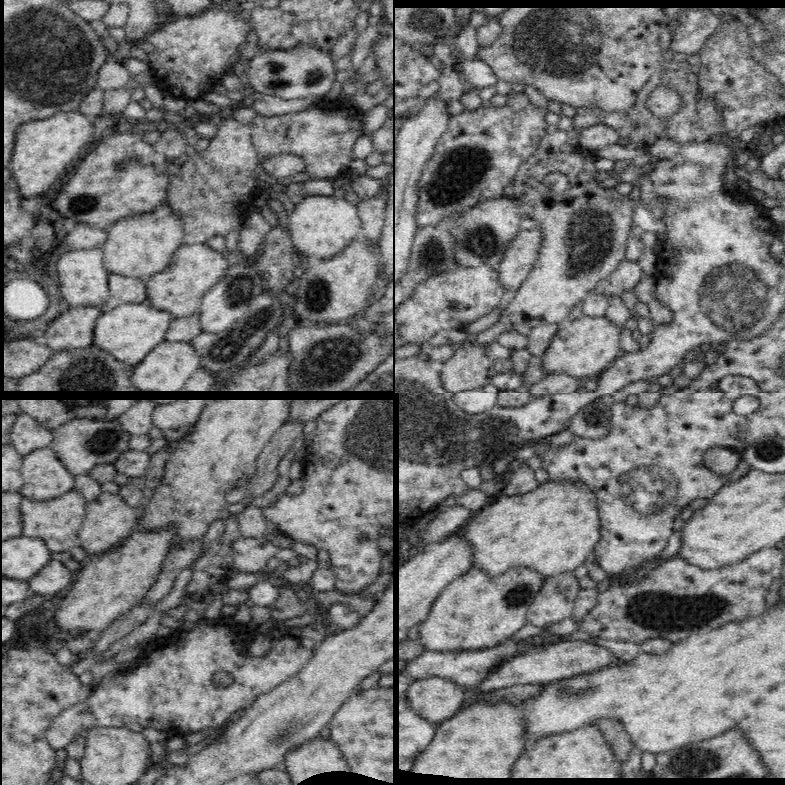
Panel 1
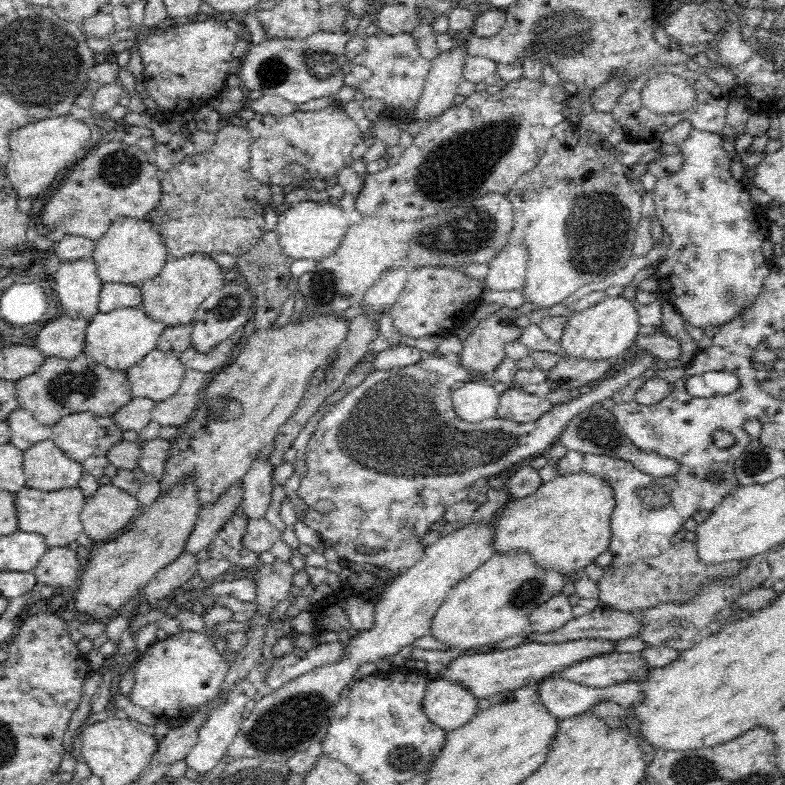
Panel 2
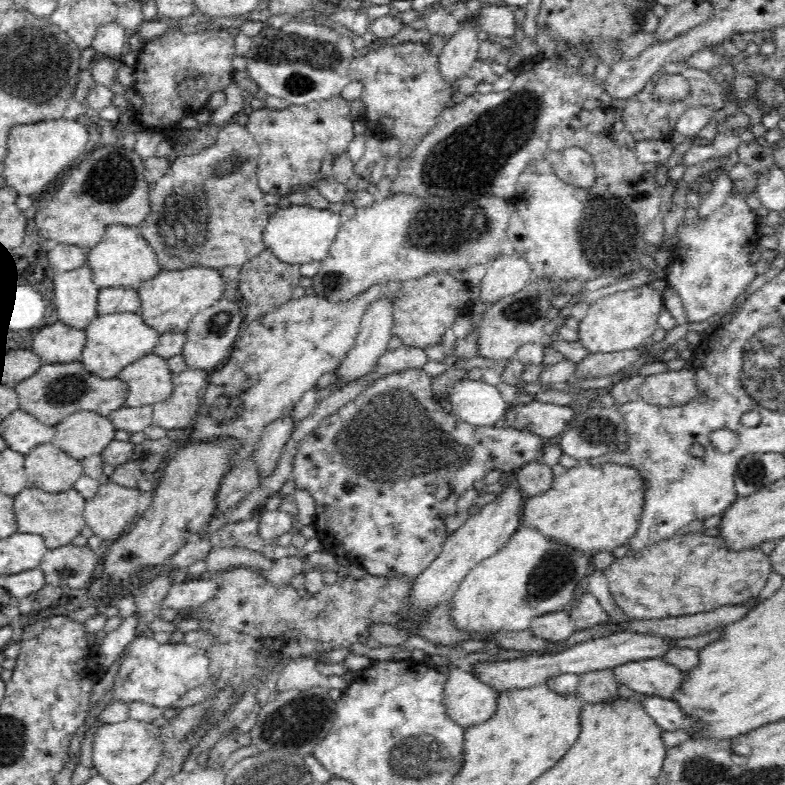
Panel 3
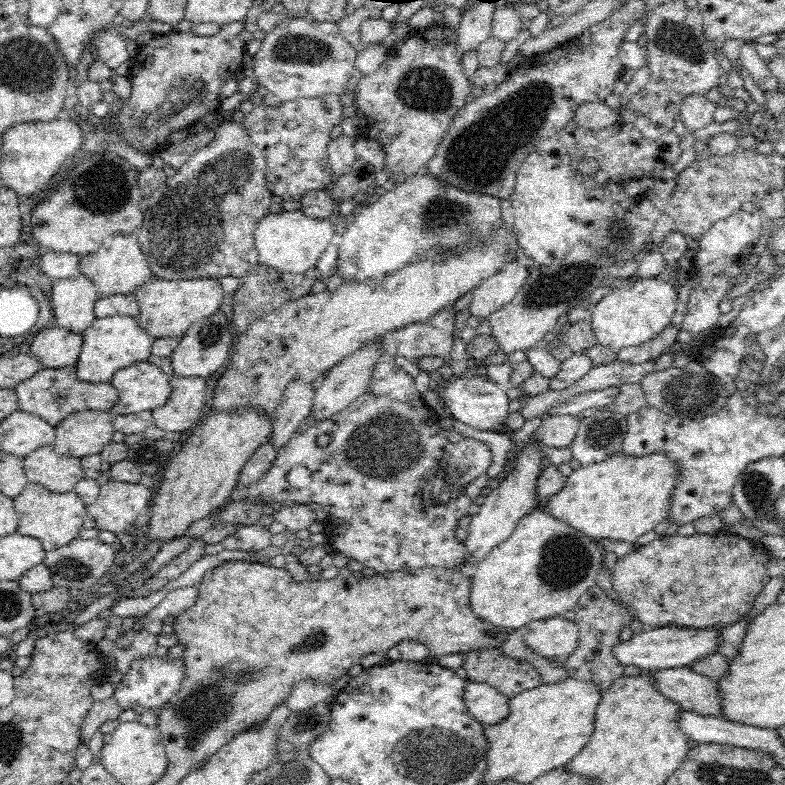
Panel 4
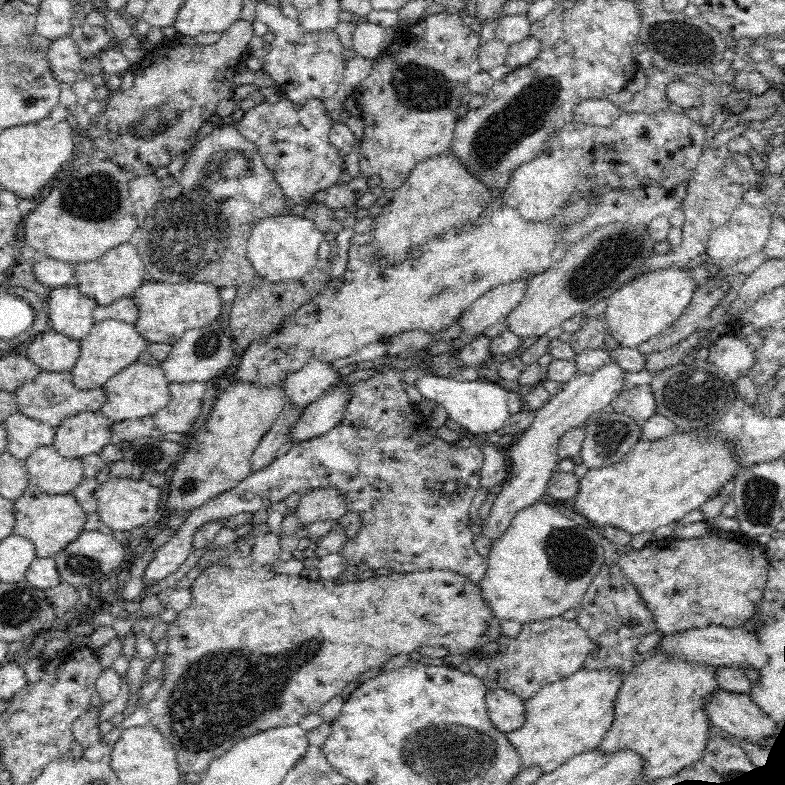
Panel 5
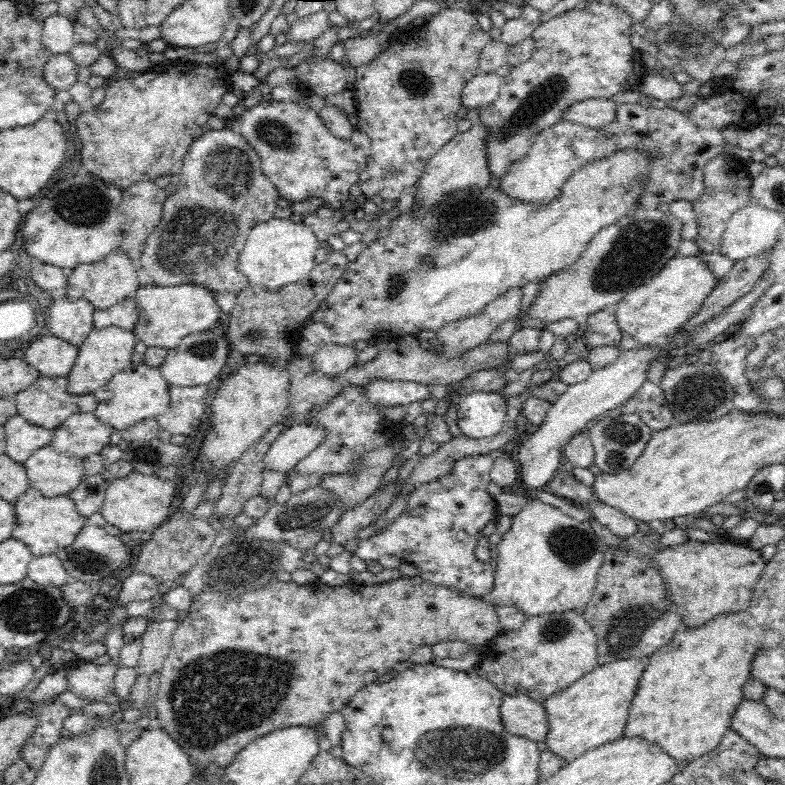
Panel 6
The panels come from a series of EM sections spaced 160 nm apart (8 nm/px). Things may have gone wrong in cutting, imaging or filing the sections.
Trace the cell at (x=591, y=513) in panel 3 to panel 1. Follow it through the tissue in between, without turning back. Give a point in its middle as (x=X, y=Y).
(x=552, y=530)

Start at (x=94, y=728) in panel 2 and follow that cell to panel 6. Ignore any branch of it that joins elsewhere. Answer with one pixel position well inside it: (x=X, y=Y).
(x=158, y=768)

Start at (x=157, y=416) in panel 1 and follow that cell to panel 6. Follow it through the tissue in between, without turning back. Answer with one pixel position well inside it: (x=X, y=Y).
(x=187, y=410)

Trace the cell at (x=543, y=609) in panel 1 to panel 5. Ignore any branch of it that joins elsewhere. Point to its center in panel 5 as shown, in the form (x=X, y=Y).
(x=550, y=649)

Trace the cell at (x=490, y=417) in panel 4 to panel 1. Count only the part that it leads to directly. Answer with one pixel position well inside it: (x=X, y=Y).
(x=476, y=395)

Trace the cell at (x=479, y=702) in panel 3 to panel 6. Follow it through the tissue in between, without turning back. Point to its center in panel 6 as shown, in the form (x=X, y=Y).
(x=526, y=718)

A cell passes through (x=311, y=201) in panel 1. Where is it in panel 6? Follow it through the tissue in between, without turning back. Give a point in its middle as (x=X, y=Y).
(x=281, y=252)

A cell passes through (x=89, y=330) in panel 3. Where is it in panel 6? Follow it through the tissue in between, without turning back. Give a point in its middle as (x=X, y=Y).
(x=105, y=352)

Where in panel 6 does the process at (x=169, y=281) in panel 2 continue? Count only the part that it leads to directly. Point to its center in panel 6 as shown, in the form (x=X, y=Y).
(x=167, y=314)

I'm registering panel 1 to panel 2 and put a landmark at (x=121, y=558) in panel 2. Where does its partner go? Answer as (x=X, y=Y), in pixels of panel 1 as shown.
(x=122, y=565)

